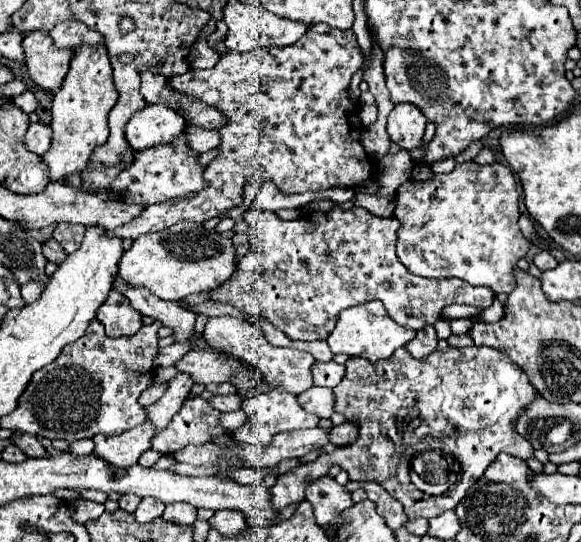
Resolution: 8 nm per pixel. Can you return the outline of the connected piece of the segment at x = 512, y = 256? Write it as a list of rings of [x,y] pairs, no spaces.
[[[474,162],[456,164],[448,174],[434,174],[430,180],[406,180],[398,188],[398,258],[416,276],[460,278],[472,286],[488,286],[496,294],[510,294],[516,286],[512,270],[518,258],[526,256],[530,242],[518,228],[518,190],[514,174],[504,164],[480,166]]]

